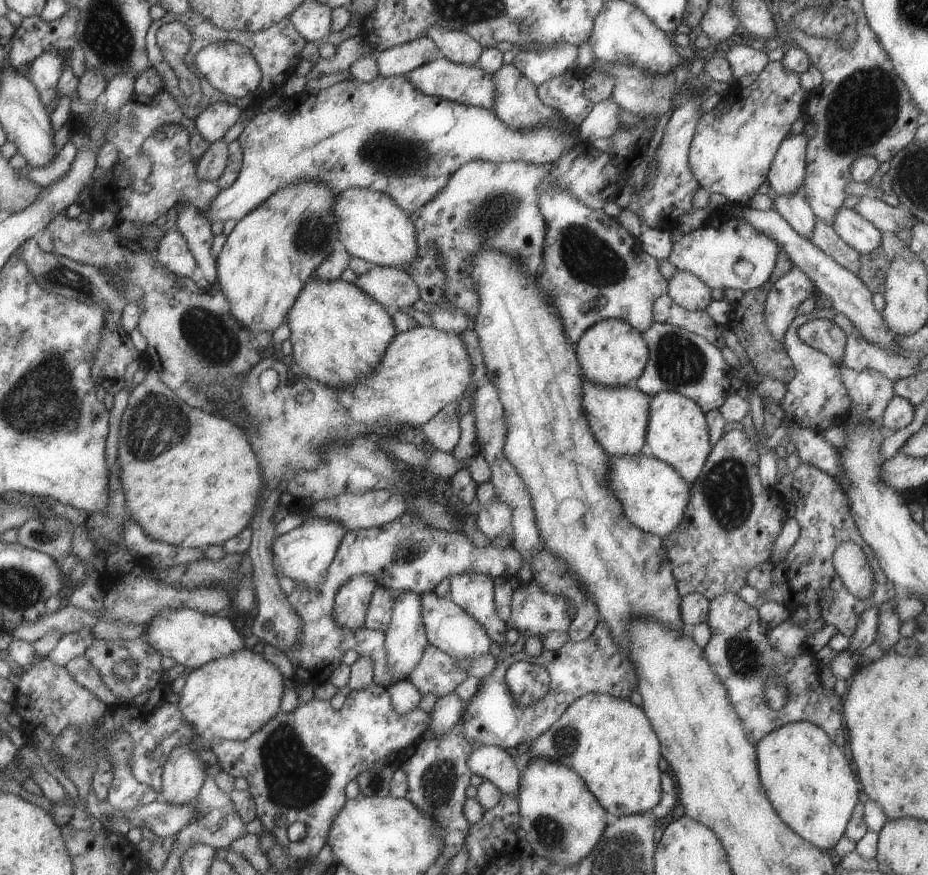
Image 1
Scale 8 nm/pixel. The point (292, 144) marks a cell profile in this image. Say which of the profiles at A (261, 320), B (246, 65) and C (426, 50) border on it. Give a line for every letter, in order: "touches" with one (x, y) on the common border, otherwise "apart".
A: touches (288, 185)
B: apart
C: touches (390, 76)

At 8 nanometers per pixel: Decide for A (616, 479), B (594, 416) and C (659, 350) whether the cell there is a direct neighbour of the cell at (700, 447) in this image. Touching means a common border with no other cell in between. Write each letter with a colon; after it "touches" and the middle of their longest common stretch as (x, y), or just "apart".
A: touches (672, 469)
B: touches (647, 419)
C: touches (682, 395)

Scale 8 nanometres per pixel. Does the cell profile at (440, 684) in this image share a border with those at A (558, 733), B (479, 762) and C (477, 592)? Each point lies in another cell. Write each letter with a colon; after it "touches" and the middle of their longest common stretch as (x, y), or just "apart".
A: apart
B: apart
C: apart

